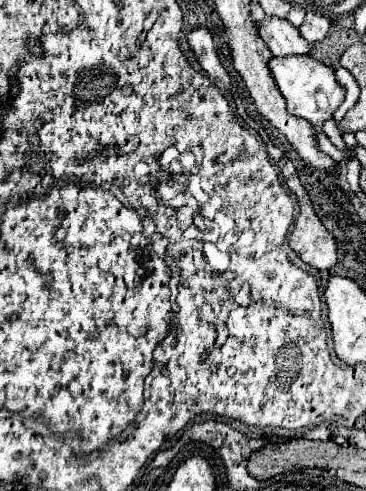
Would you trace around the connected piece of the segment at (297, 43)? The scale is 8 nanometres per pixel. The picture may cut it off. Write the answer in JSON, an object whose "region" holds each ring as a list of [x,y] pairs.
{"region":[[[265,17],[259,25],[259,37],[267,43],[269,51],[277,57],[285,55],[303,55],[309,51],[309,43],[301,39],[299,29],[287,23],[285,19],[277,17]]]}

